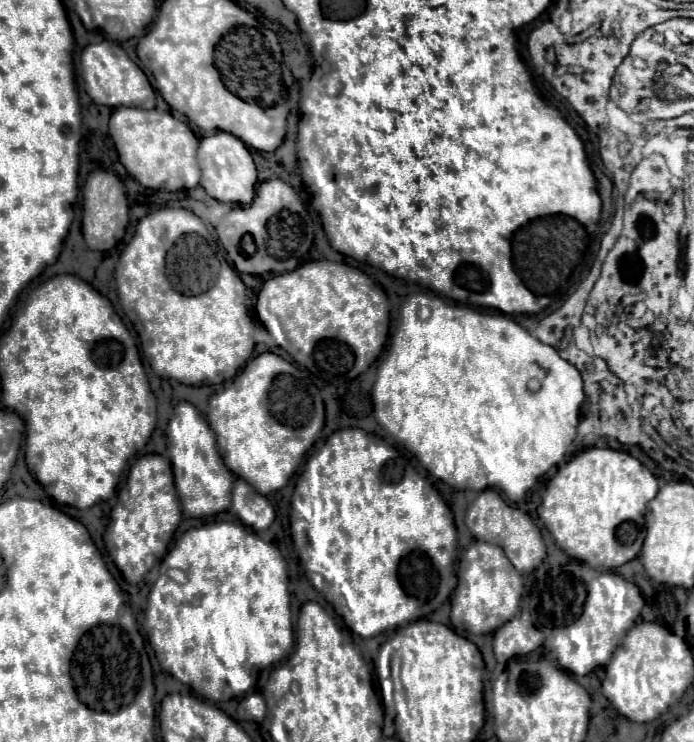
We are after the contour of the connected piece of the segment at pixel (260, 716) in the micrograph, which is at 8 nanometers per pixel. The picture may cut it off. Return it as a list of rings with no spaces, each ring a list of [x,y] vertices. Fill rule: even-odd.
[[[253,692],[239,701],[236,719],[241,721],[254,721],[260,723],[265,718],[266,703],[259,692]]]

